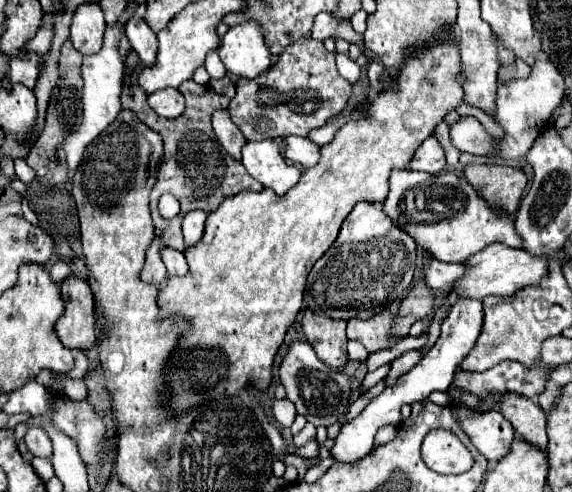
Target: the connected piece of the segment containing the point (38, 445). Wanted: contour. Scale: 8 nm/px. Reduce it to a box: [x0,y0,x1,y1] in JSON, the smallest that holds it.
[24,417,52,459]

